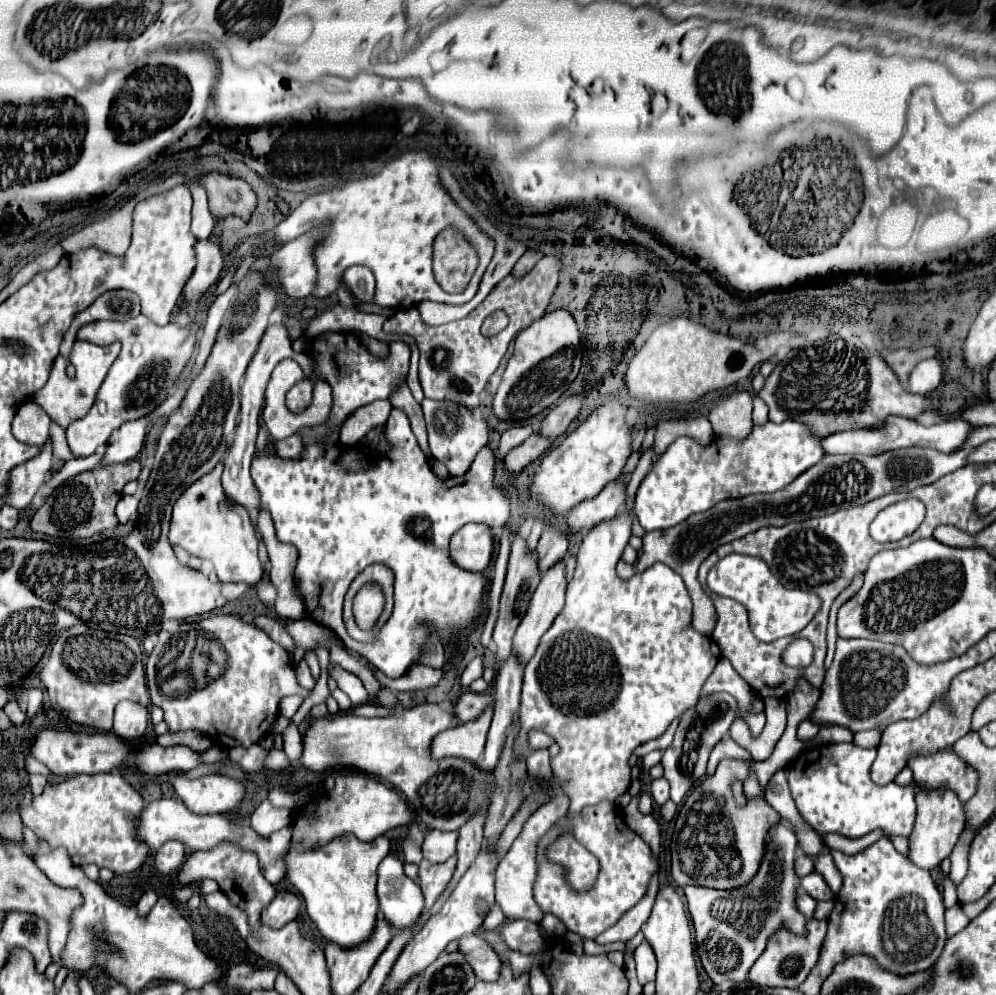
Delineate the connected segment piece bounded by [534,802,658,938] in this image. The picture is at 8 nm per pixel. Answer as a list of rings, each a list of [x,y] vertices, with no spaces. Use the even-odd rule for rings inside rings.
[[[612,802],[586,806],[574,818],[564,816],[556,826],[552,826],[552,830],[548,830],[548,834],[540,838],[536,860],[538,860],[538,874],[534,882],[536,904],[544,914],[554,914],[562,924],[566,924],[570,932],[576,932],[582,938],[596,938],[598,934],[614,926],[624,912],[628,912],[644,898],[650,878],[658,872],[658,860],[654,858],[650,846],[624,824],[620,812]],[[568,832],[600,862],[598,880],[590,890],[582,892],[574,890],[566,880],[566,868],[546,858],[548,846]]]

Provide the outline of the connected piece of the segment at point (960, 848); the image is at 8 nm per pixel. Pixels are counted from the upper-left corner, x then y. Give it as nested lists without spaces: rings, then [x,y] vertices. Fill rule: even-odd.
[[[976,830],[964,832],[964,834],[960,836],[958,844],[956,844],[954,850],[952,850],[952,856],[950,856],[950,860],[952,860],[952,870],[950,870],[950,876],[948,876],[948,878],[950,878],[956,886],[958,886],[958,882],[966,876],[966,868],[968,868],[968,864],[966,864],[968,852],[966,852],[966,850],[968,850],[974,834],[976,834]]]

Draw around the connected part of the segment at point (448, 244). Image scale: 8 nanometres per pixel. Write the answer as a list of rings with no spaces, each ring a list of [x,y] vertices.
[[[444,230],[434,242],[434,276],[446,292],[464,292],[478,266],[476,250],[456,230]]]

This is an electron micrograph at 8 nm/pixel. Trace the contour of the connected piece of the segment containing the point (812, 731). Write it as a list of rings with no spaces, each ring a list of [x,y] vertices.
[[[804,720],[804,722],[798,724],[797,736],[800,740],[808,740],[808,738],[814,738],[814,736],[818,734],[818,730],[820,730],[820,728],[818,728],[814,722]]]

